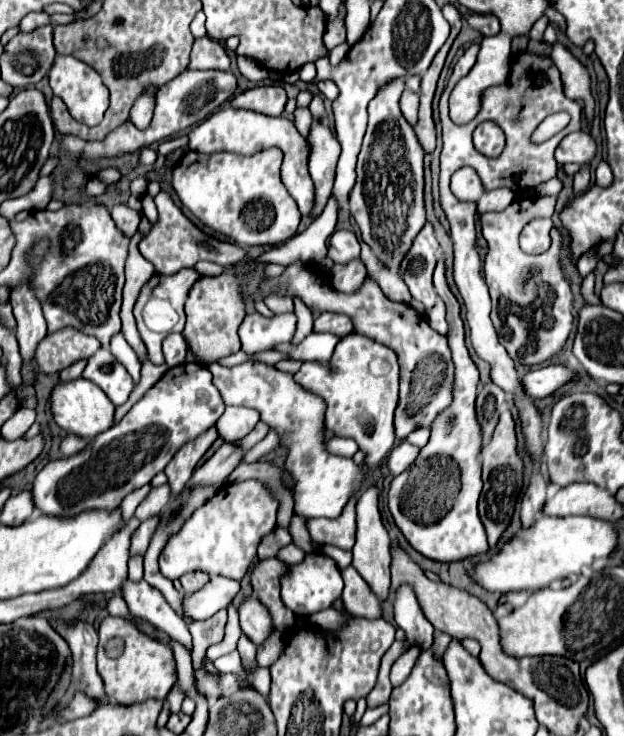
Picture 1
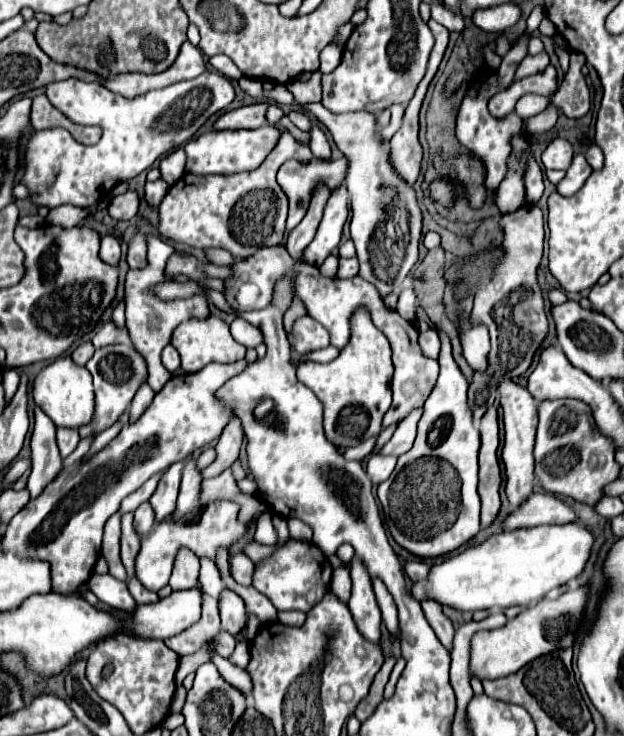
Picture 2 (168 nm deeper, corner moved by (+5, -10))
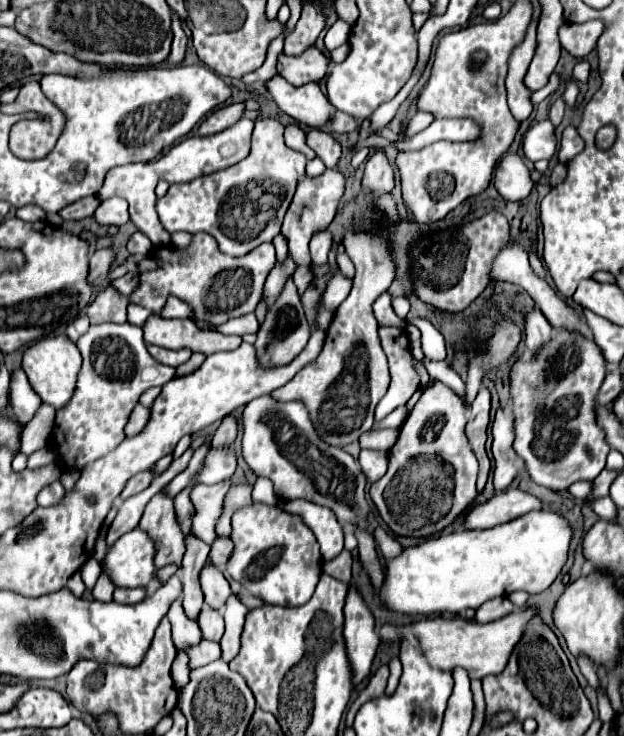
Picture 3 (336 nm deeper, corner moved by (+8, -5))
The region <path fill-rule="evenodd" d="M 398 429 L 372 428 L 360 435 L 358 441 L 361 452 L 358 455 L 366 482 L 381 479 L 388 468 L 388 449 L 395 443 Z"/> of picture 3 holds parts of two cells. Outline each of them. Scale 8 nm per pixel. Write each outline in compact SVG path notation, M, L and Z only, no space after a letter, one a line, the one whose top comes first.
M372 428L360 435L358 441L361 449L383 451L388 454L388 449L395 443L398 437L398 429Z
M361 449L358 457L366 482L373 483L373 481L381 479L387 472L388 454L383 451Z

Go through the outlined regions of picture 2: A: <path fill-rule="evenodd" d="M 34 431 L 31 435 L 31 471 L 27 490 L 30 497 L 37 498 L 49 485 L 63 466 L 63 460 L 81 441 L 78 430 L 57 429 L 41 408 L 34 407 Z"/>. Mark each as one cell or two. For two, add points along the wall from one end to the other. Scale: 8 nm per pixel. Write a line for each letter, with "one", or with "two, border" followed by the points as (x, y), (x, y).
A: two, border (56, 428), (56, 445), (62, 460)

